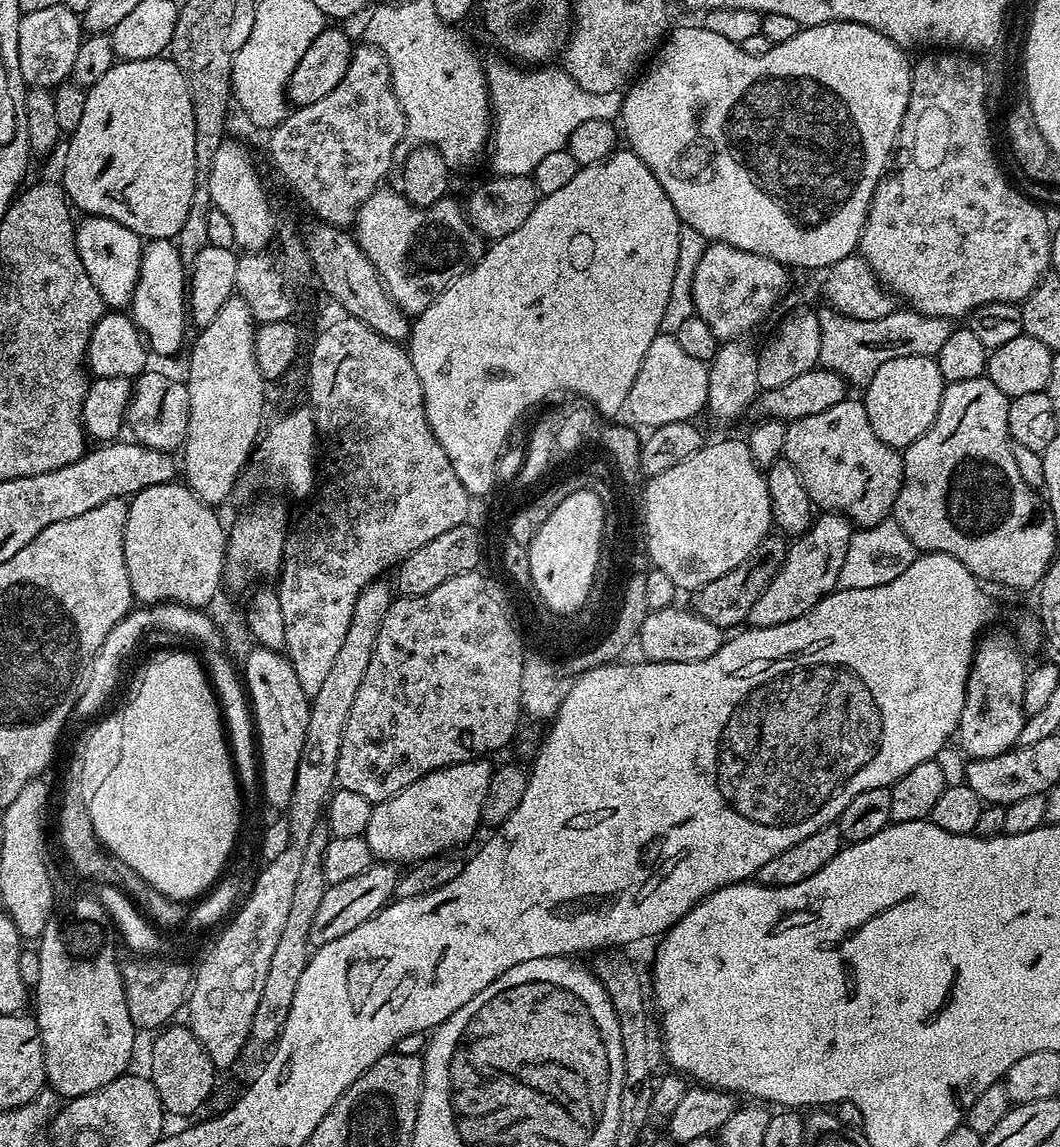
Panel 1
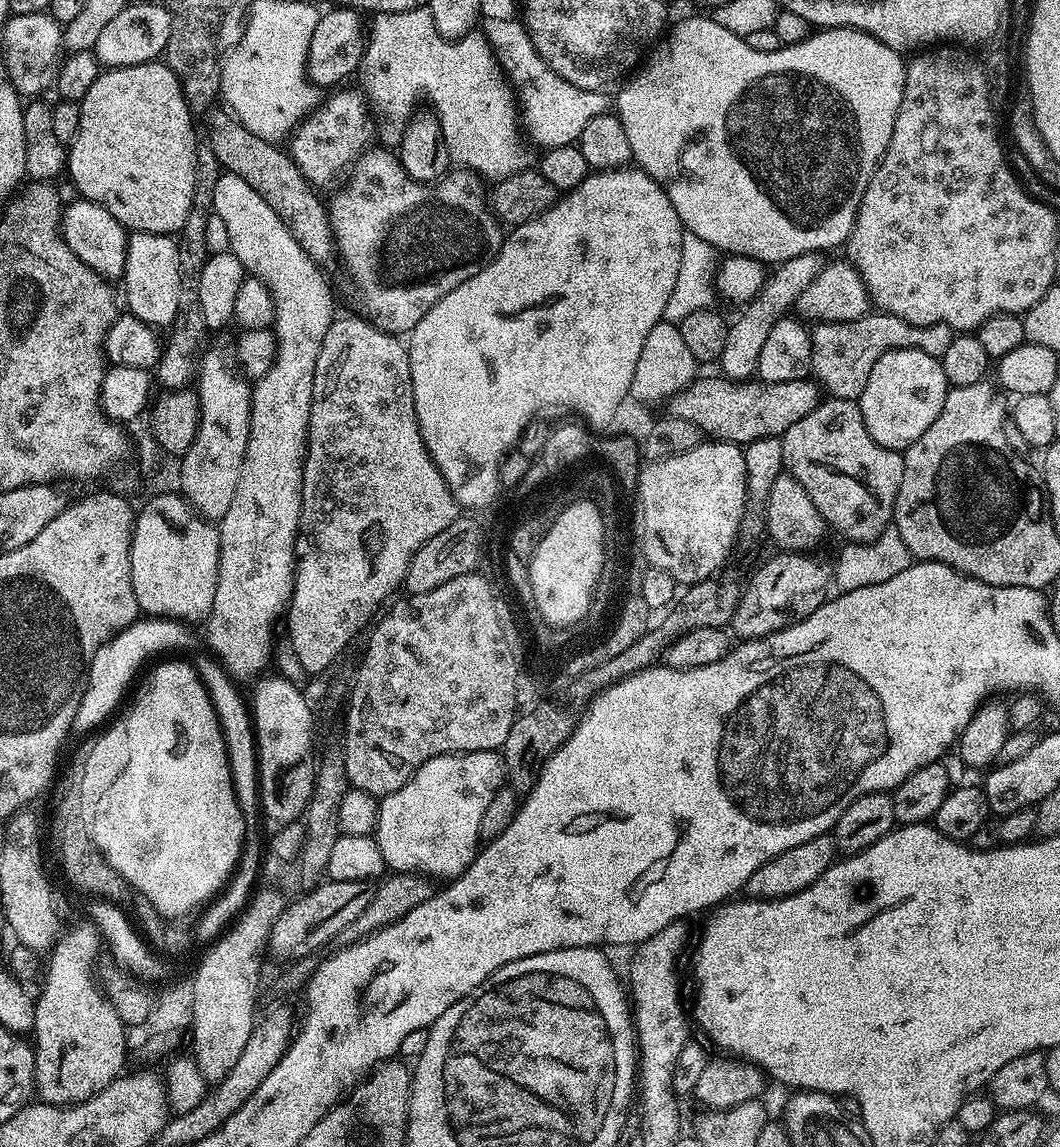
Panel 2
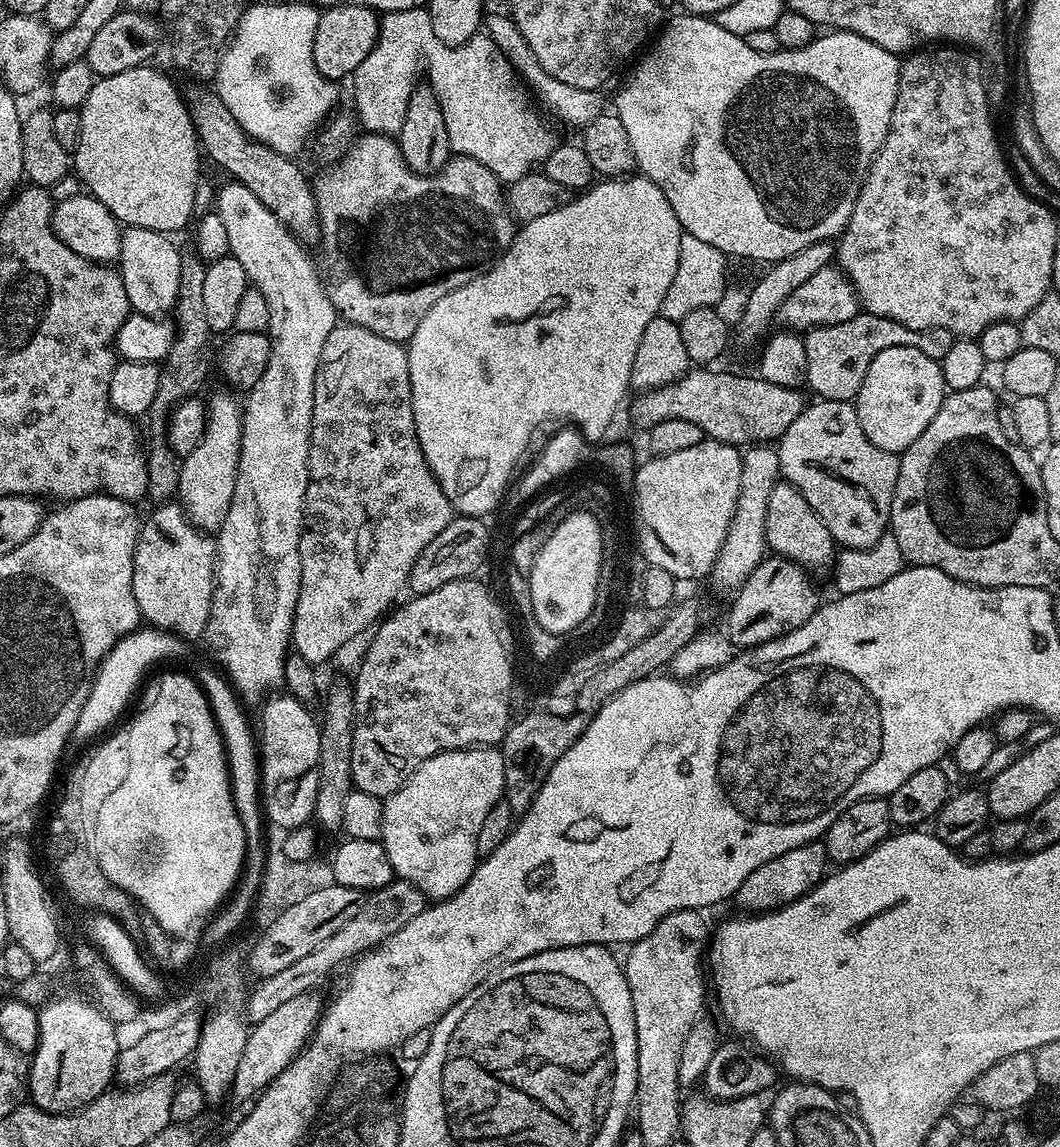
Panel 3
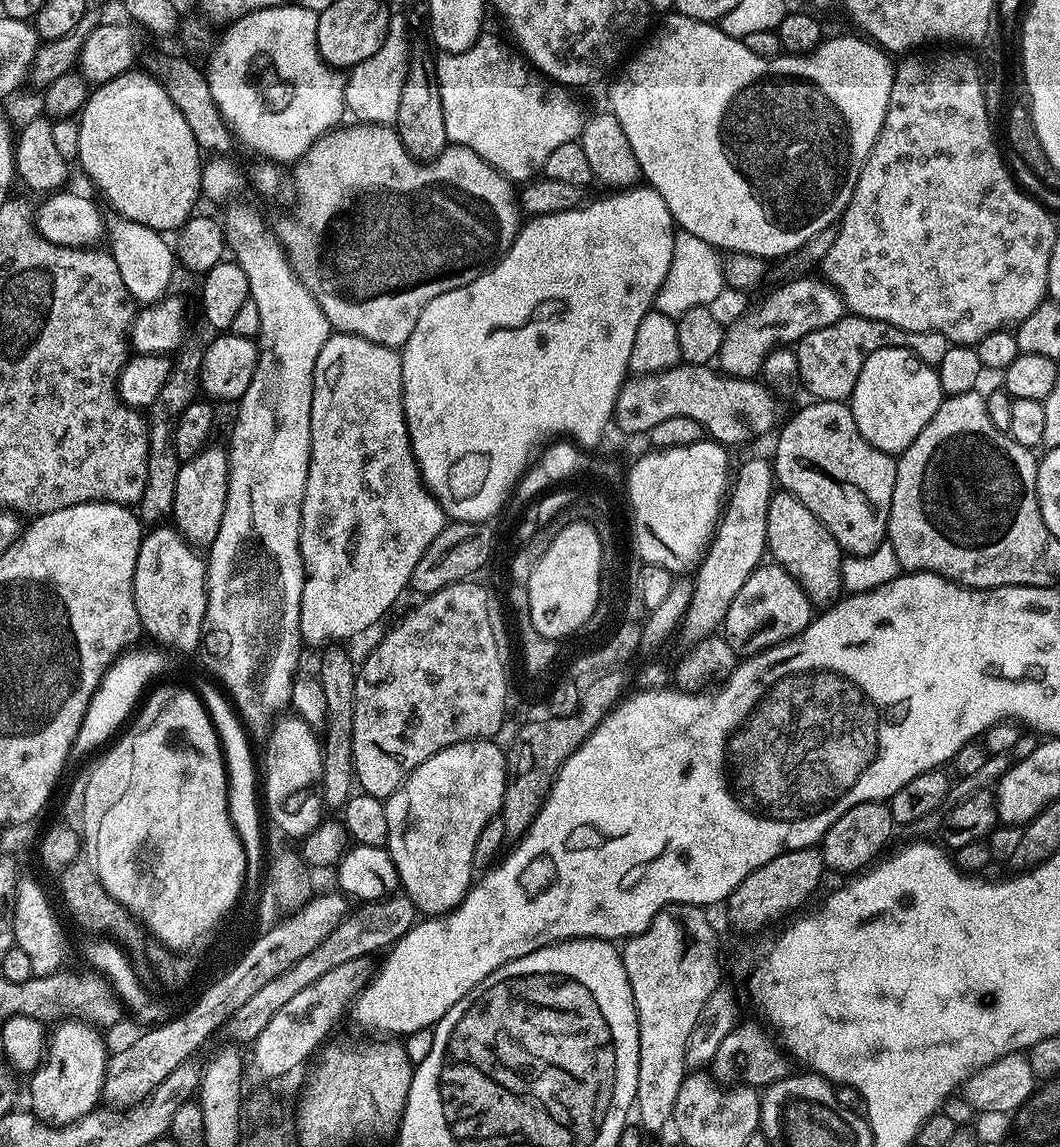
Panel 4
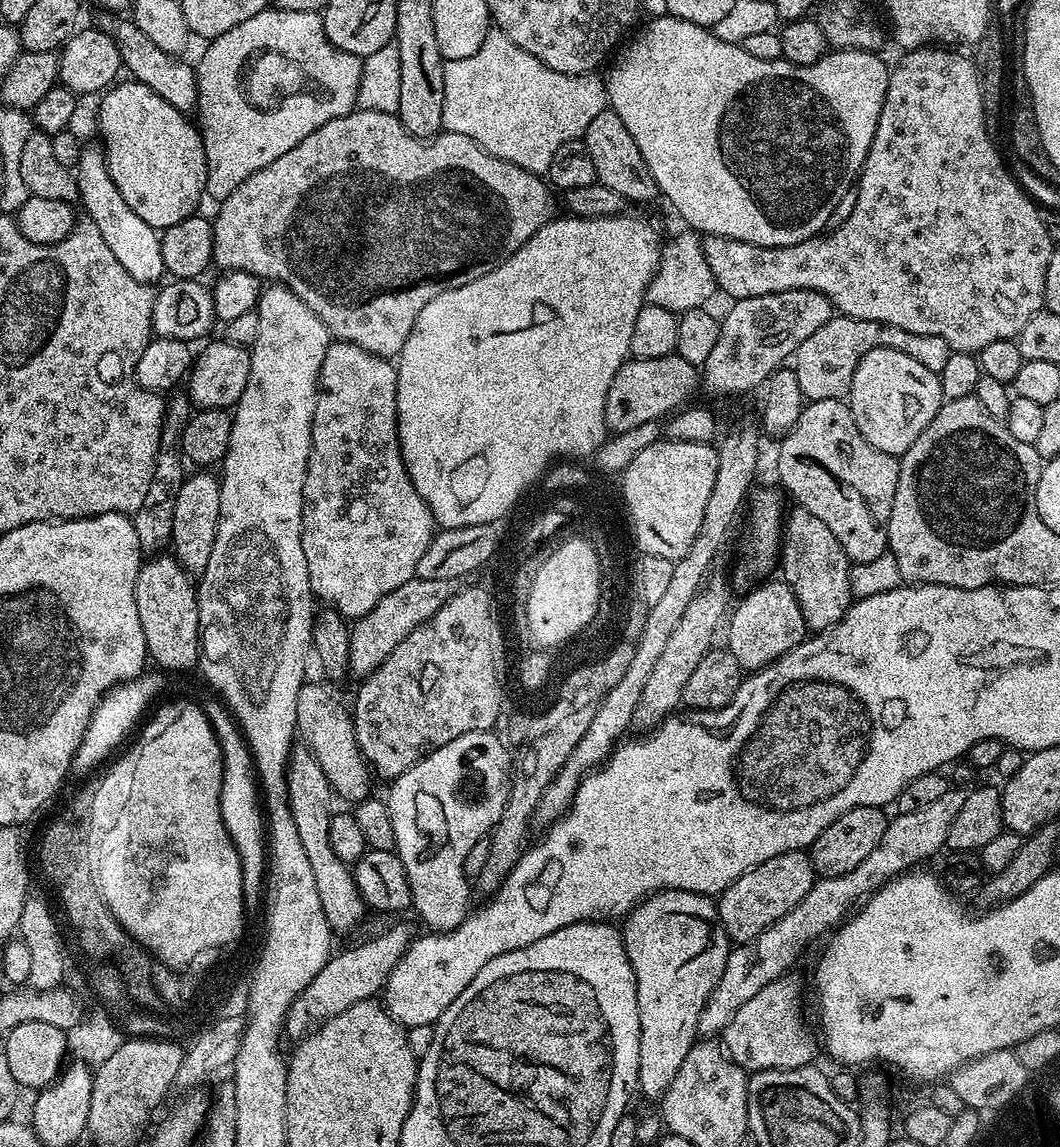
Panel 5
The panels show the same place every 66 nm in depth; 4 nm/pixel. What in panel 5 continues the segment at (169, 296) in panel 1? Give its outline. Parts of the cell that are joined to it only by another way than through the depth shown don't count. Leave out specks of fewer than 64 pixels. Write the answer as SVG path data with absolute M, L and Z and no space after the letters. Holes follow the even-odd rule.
M85 147L80 154L78 171L75 173L79 203L84 203L84 208L88 211L85 212L87 219L95 224L106 246L114 250L114 258L118 258L118 262L126 266L126 270L135 280L155 285L156 279L165 275L157 229L142 222L142 218L138 218L138 214L134 214L130 206L126 206L122 194L118 194L118 186L114 186L114 178L108 173L105 153L97 148Z

